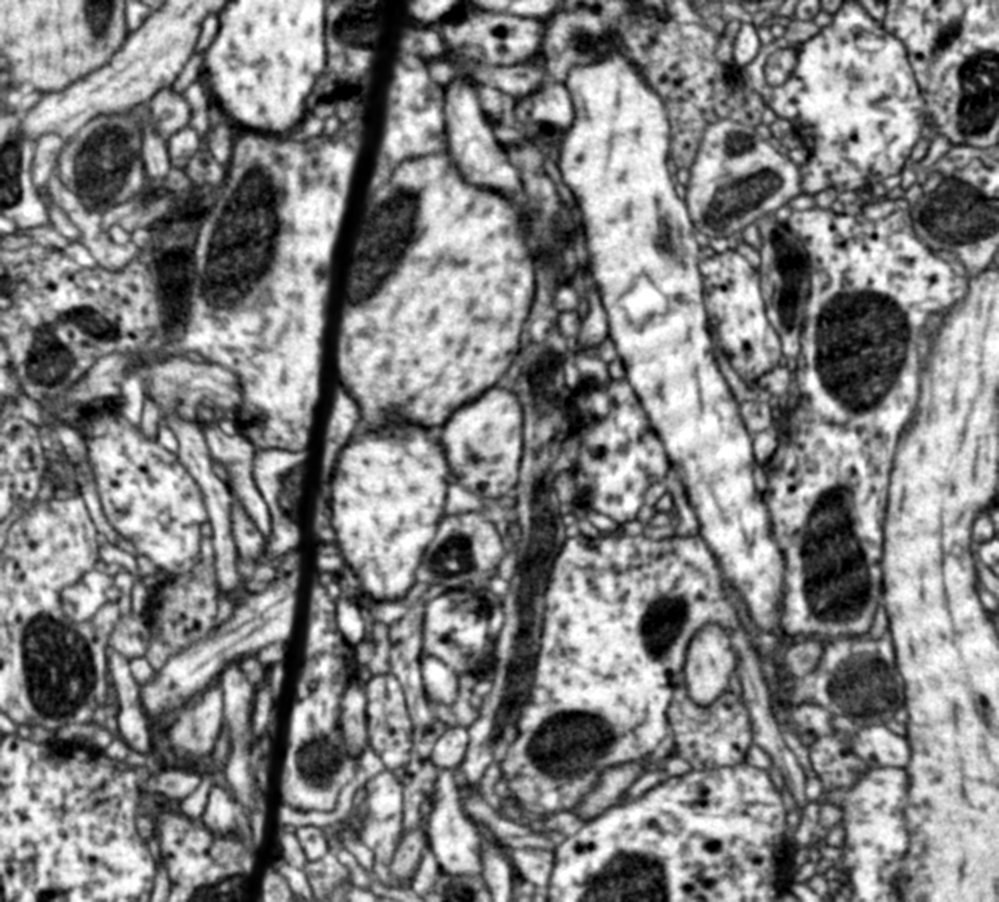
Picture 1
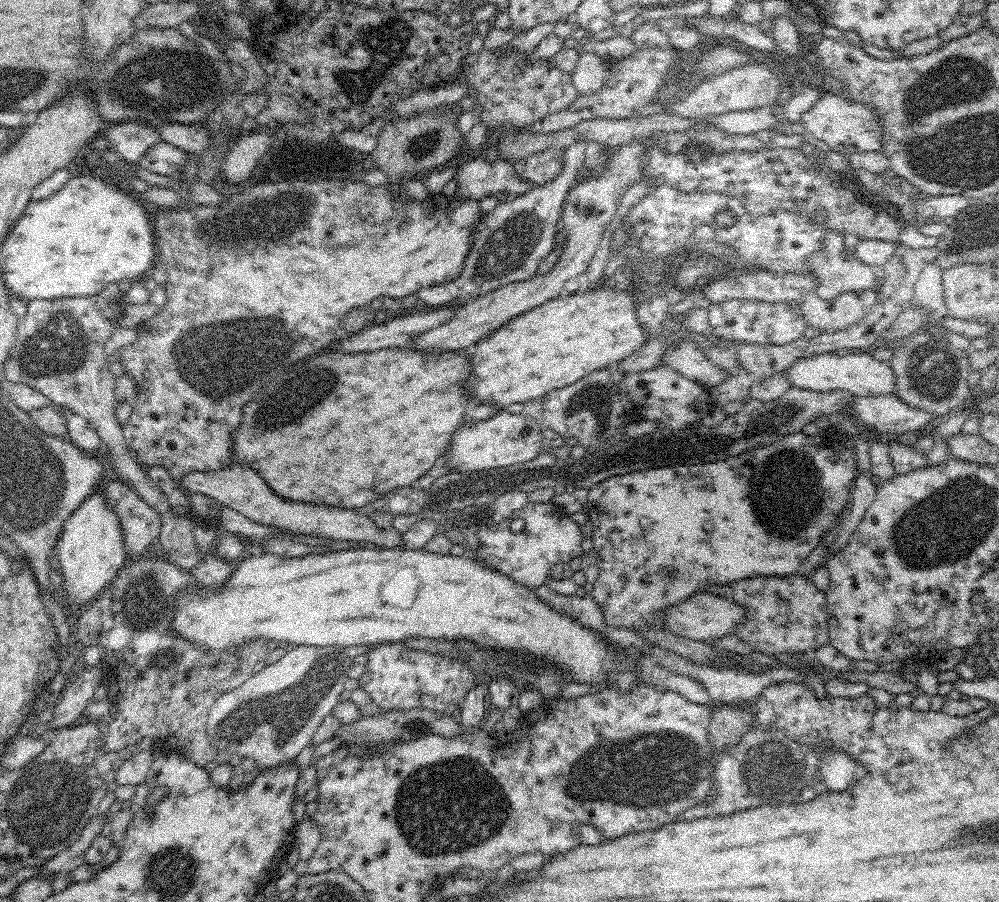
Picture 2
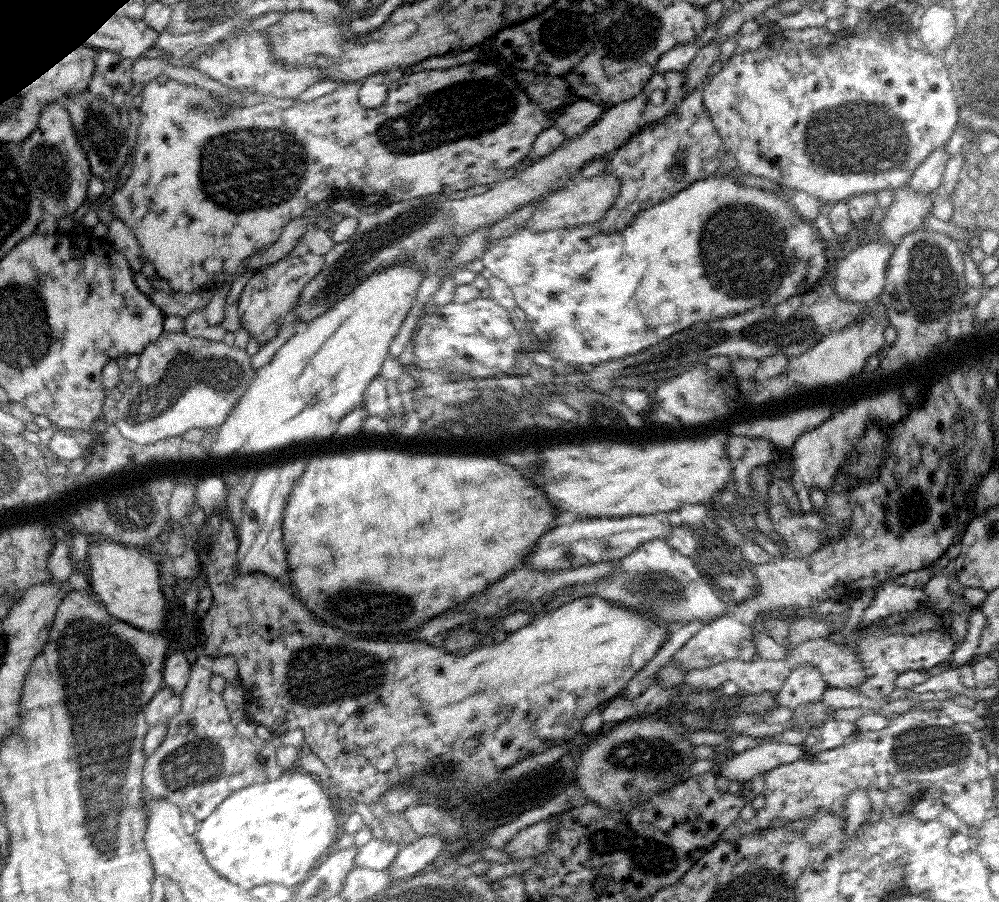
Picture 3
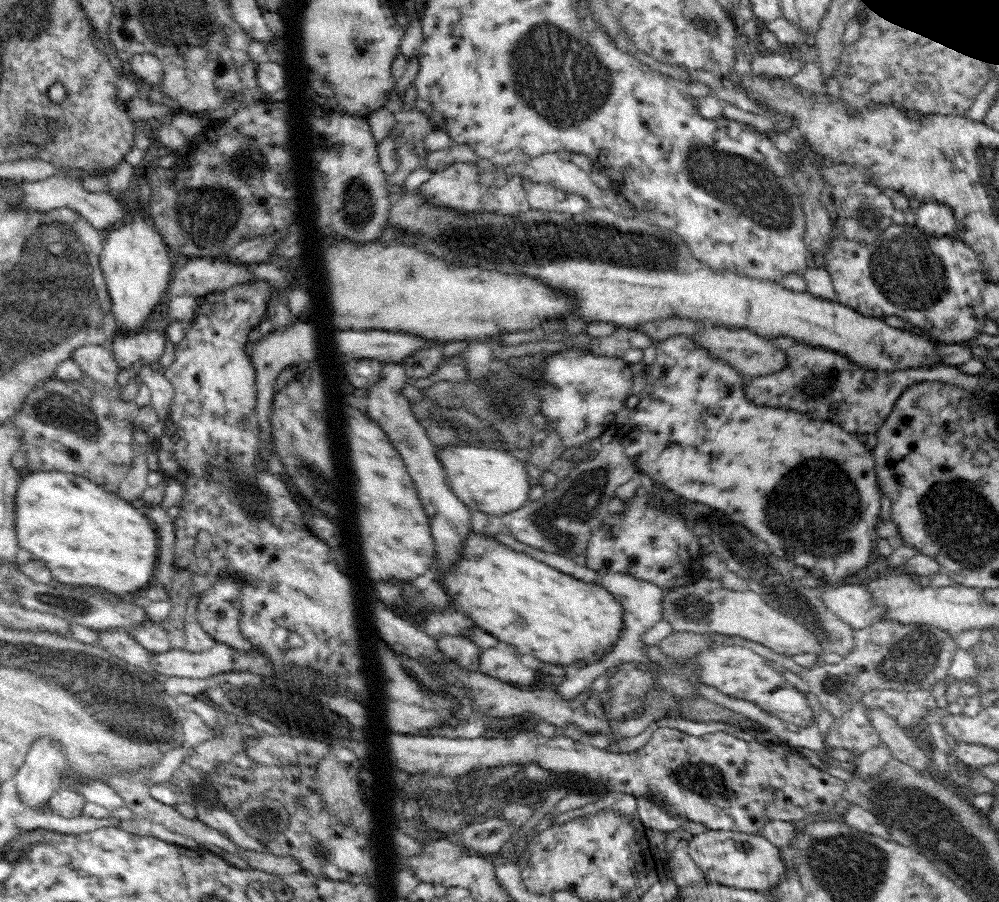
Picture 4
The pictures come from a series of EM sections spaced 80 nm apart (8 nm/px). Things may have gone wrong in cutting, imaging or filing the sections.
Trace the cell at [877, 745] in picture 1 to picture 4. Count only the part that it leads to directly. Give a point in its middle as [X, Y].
[938, 220]

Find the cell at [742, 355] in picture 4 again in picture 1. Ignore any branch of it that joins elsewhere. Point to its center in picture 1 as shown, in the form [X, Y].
[711, 661]

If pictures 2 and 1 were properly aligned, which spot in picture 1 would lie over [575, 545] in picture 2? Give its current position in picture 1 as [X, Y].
[625, 518]

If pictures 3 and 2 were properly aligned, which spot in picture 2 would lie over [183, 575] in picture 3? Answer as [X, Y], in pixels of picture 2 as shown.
[153, 506]

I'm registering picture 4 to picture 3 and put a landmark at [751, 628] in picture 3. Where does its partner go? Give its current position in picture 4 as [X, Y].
[477, 763]

